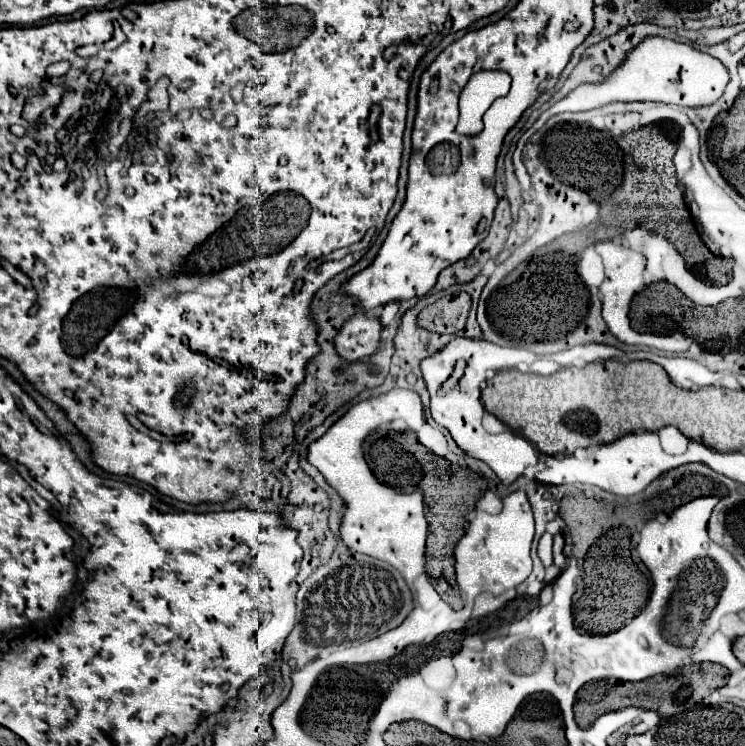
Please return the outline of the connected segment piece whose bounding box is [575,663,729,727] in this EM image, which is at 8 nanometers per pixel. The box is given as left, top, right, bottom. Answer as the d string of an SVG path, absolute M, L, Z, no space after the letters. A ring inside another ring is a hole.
M703 663L703 665L683 667L677 675L669 675L669 677L657 675L653 679L645 679L645 681L637 681L637 683L621 683L621 681L615 681L615 679L593 681L593 683L587 683L577 693L575 721L581 727L589 727L599 715L605 715L609 711L629 707L629 705L653 709L653 711L659 711L663 717L671 717L675 713L691 709L695 703L701 703L709 693L723 687L727 683L727 675L729 673L723 665Z

